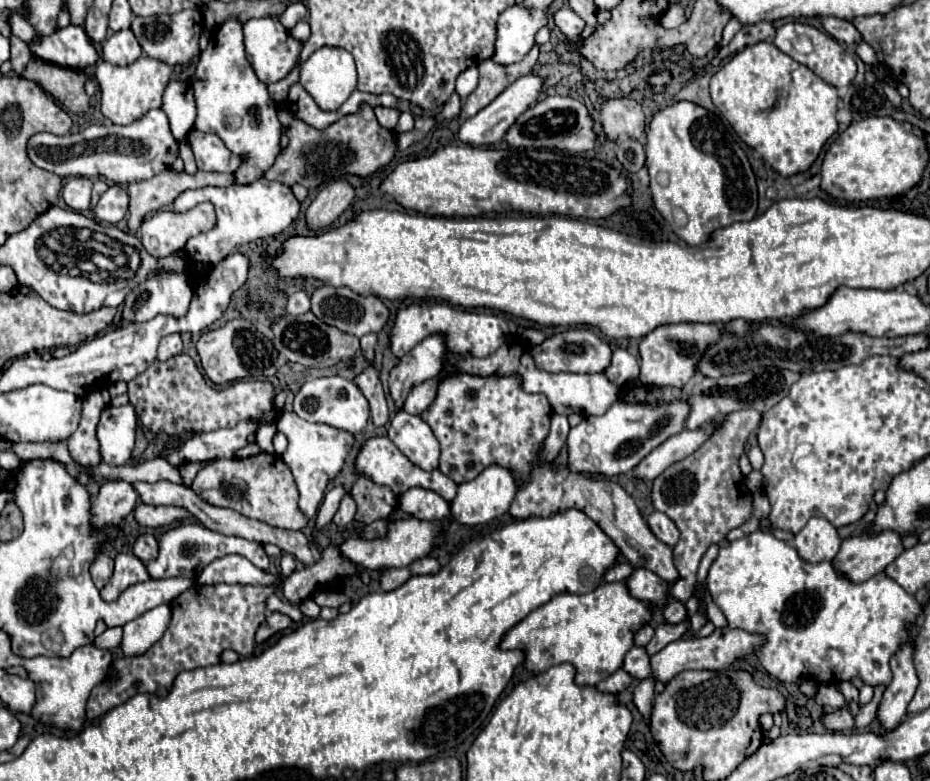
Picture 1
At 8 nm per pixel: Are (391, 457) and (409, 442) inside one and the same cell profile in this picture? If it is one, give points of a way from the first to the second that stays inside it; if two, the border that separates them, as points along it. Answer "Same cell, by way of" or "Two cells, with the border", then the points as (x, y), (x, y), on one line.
Two cells, with the border (388, 436), (400, 448), (401, 453), (408, 456), (421, 469), (433, 472), (438, 468)

